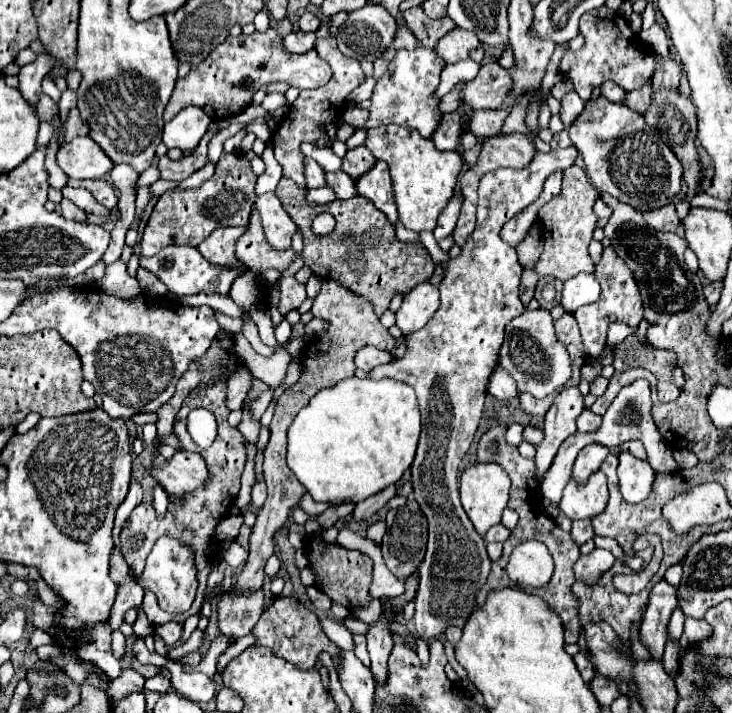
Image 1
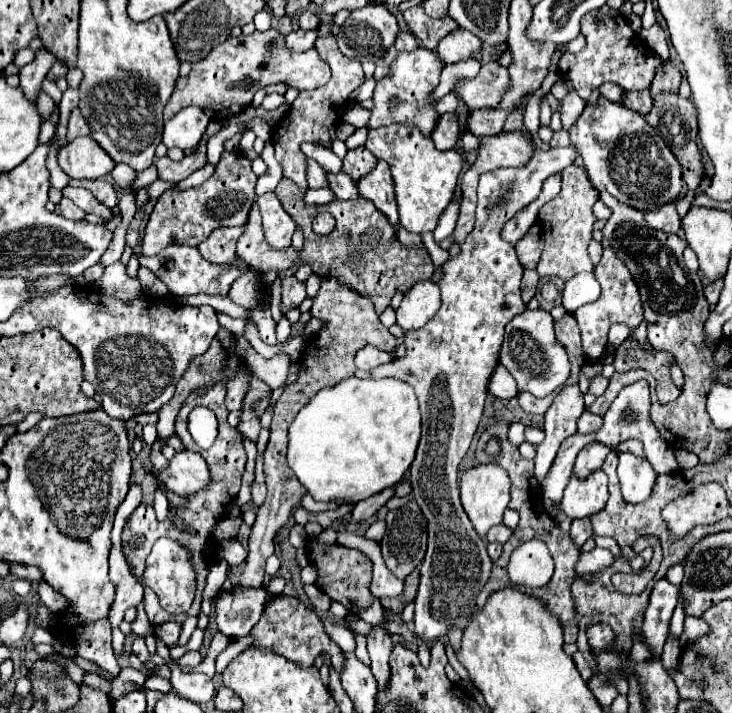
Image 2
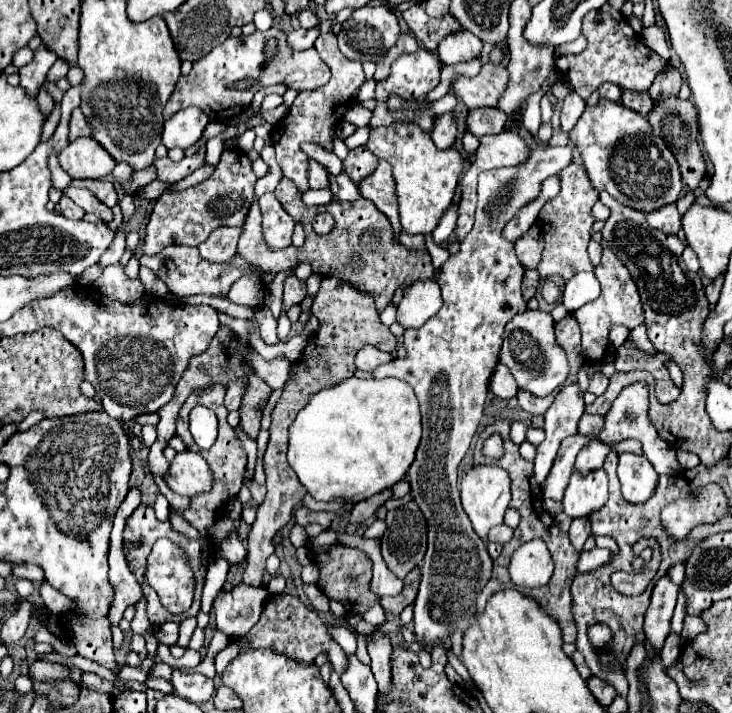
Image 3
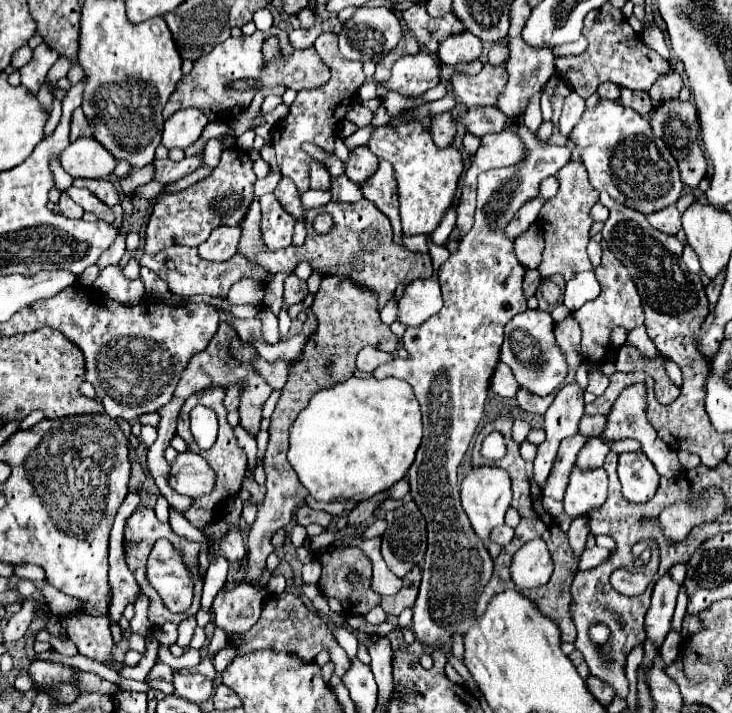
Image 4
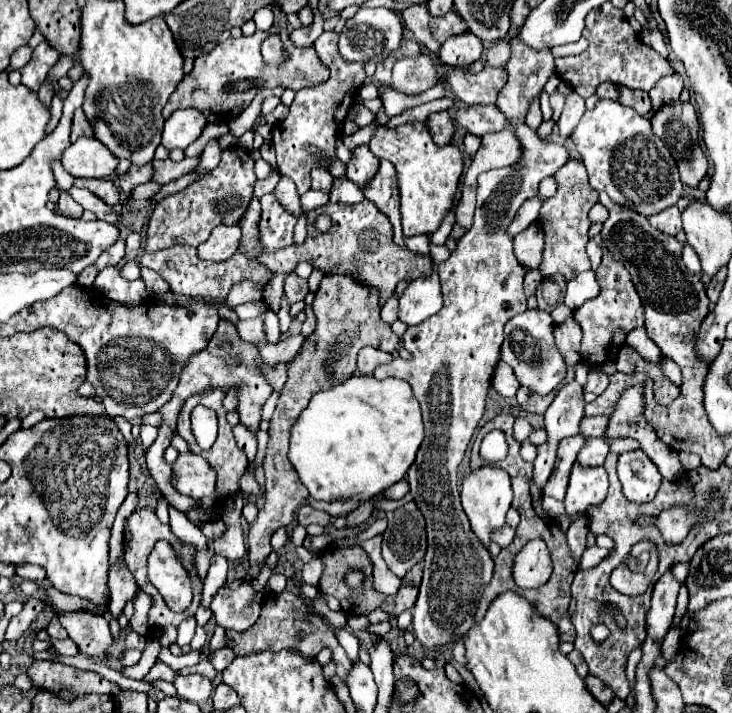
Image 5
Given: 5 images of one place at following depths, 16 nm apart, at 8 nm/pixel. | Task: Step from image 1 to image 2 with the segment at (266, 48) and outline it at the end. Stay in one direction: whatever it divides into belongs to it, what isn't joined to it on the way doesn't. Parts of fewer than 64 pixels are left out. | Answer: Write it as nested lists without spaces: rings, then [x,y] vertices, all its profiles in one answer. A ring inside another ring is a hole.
[[[270,28],[264,34],[250,34],[250,36],[242,34],[238,38],[230,36],[226,42],[218,44],[204,60],[196,62],[188,76],[176,82],[176,88],[164,108],[164,120],[170,120],[182,108],[198,106],[204,112],[208,112],[210,120],[224,122],[242,114],[250,106],[252,96],[262,86],[284,82],[296,90],[312,90],[324,86],[328,80],[330,80],[330,68],[324,60],[320,60],[318,52],[314,48],[306,52],[292,52],[286,46],[284,34],[278,32],[276,28]],[[270,40],[276,42],[272,52],[268,52]]]

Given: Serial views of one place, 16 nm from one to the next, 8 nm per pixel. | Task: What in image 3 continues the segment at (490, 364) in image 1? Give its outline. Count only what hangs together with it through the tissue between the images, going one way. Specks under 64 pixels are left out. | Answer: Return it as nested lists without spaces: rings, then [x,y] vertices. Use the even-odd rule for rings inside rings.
[[[520,126],[516,130],[520,136],[524,136],[524,142],[528,142],[528,160],[516,168],[498,168],[480,174],[478,178],[478,208],[476,208],[476,222],[474,228],[468,232],[468,236],[460,242],[460,250],[452,254],[442,266],[440,266],[440,288],[442,288],[442,300],[444,306],[436,316],[432,316],[424,326],[420,328],[408,328],[404,332],[404,348],[408,352],[406,358],[394,358],[388,364],[378,366],[372,376],[378,378],[400,378],[408,382],[416,398],[420,402],[422,412],[422,442],[416,452],[416,460],[412,462],[408,470],[408,482],[412,486],[412,498],[422,510],[426,522],[428,522],[428,550],[422,564],[422,582],[418,588],[418,596],[414,602],[414,634],[418,642],[422,642],[428,650],[432,650],[436,644],[446,644],[450,640],[452,630],[470,628],[474,614],[476,614],[476,600],[486,582],[492,574],[492,558],[486,550],[486,544],[476,536],[466,512],[460,504],[460,492],[458,492],[458,464],[462,462],[472,436],[480,424],[482,412],[484,412],[484,400],[488,394],[490,376],[498,364],[498,354],[502,346],[502,334],[504,326],[520,312],[526,310],[526,300],[522,296],[522,276],[524,266],[518,262],[514,254],[514,244],[504,240],[504,226],[512,216],[530,200],[534,200],[540,194],[540,184],[544,178],[558,174],[564,166],[572,162],[572,150],[542,144],[534,138],[530,130]]]

